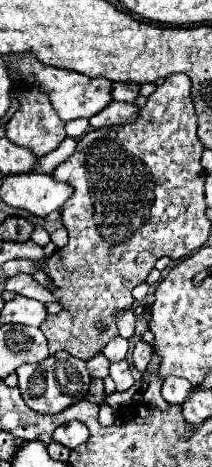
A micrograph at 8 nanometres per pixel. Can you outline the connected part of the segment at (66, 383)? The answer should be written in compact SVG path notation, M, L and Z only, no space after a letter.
M58 351L40 363L22 363L16 369L16 375L22 399L26 405L30 405L30 409L40 413L60 413L62 409L84 399L90 387L90 373L86 369L86 363L66 351Z

